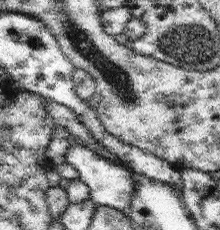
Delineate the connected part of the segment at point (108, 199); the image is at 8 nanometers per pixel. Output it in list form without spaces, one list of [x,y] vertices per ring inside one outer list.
[[[78,140],[70,144],[70,149],[66,153],[66,161],[78,170],[78,177],[89,187],[90,198],[96,206],[114,207],[125,214],[130,211],[132,205],[132,195],[134,195],[134,176],[130,168],[121,162],[112,162],[108,158],[99,155],[94,148],[80,144]]]

